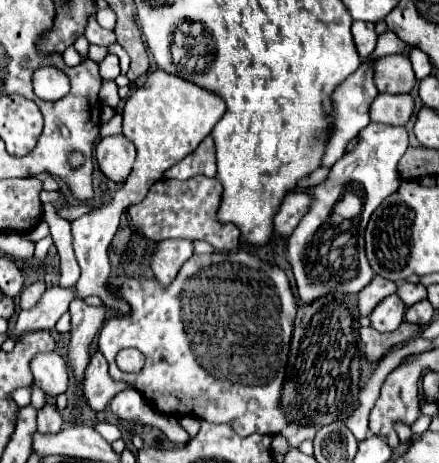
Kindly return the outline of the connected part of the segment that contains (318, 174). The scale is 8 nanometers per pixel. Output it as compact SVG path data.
M319 167L314 173L310 174L308 177L301 179L298 182L298 188L306 189L309 187L316 186L323 182L329 174L329 168Z

